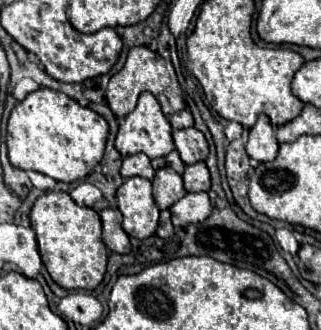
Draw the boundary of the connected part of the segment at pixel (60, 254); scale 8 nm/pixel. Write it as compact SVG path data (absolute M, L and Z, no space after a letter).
M51 190L35 200L29 218L37 234L41 260L61 288L93 290L101 284L107 268L107 246L101 238L101 218L93 208L75 204L67 192Z

